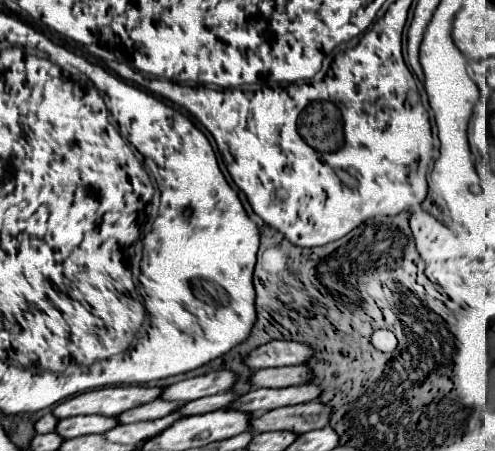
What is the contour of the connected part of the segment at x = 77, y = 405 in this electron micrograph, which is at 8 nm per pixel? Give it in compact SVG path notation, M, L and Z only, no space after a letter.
M125 385L125 387L105 387L75 395L53 409L53 415L59 419L75 417L75 415L121 415L127 409L135 409L149 401L161 397L163 387L147 387L147 385Z

